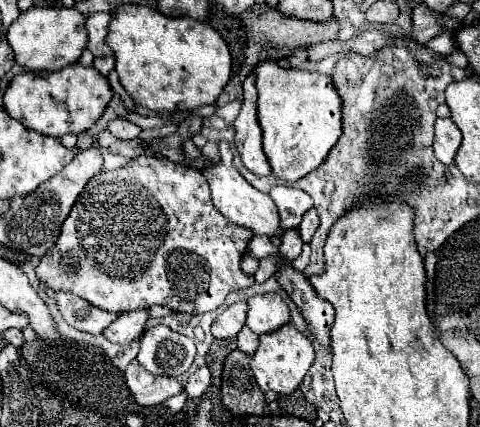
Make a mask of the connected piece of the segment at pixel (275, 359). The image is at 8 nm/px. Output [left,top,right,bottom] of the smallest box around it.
[252,324,314,394]

